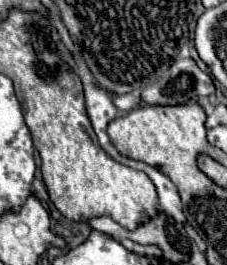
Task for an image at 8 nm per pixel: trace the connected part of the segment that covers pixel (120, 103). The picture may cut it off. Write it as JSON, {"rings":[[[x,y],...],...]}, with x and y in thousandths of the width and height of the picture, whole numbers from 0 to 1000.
{"rings":[[[502,362],[502,400],[537,423],[564,423],[564,415],[590,415],[608,408],[626,385],[608,362]]]}

